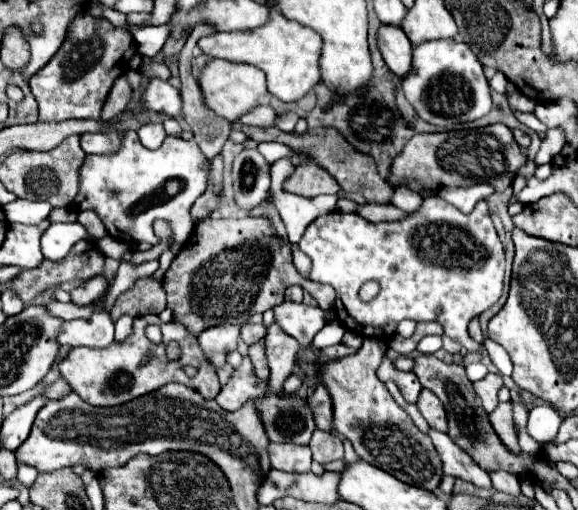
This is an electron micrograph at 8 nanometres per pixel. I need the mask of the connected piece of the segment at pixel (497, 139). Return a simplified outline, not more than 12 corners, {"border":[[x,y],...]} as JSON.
{"border":[[504,123],[418,133],[388,181],[512,185],[526,155]]}

